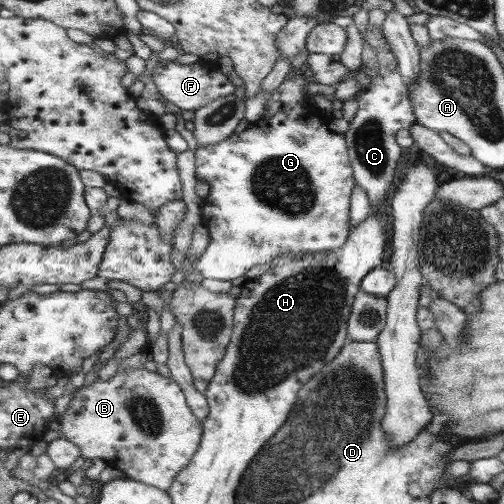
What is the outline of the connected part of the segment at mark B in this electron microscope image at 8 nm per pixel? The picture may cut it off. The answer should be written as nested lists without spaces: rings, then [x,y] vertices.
[[[121,362],[118,364],[117,373],[109,380],[97,379],[76,391],[60,422],[61,432],[82,450],[82,456],[86,459],[101,458],[113,466],[120,466],[126,476],[168,491],[180,472],[186,470],[198,454],[204,424],[195,416],[184,390],[175,379],[144,368],[122,371]]]

